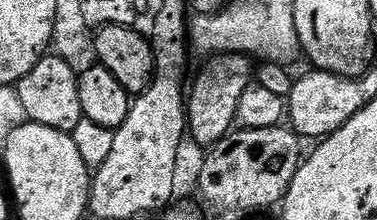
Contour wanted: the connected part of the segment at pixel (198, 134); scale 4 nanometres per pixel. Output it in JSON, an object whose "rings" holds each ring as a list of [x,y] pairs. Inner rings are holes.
{"rings":[[[218,53],[207,58],[196,79],[191,80],[186,97],[186,125],[193,137],[203,147],[211,147],[233,128],[238,99],[253,80],[254,65],[242,53]]]}

